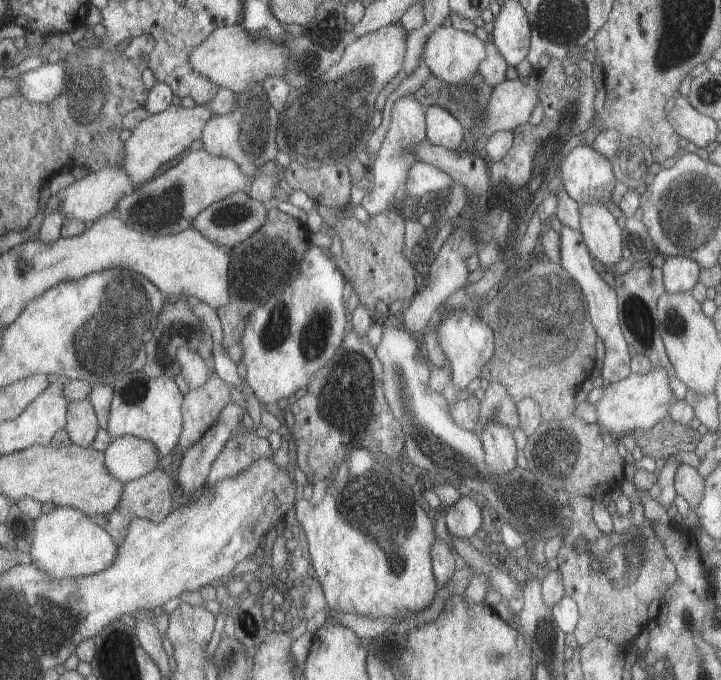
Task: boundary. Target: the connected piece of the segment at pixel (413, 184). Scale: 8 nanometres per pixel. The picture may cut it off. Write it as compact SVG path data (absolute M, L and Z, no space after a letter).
M413 162L411 170L407 172L405 190L409 196L409 202L423 202L429 192L443 192L449 188L455 180L441 172L439 168L425 164L425 162Z

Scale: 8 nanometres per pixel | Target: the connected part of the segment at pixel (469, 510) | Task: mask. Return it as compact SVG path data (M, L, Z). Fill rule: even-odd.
M461 496L451 510L445 516L445 526L447 526L447 534L451 534L453 538L461 538L461 540L469 540L473 534L479 532L479 528L483 526L483 516L481 516L481 508L477 506L477 502L473 498L465 498Z

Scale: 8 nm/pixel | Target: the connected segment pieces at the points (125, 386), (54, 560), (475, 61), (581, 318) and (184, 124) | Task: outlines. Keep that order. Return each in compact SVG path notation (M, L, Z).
M147 372L139 374L129 374L121 378L119 382L113 384L117 388L117 396L113 402L113 412L111 420L107 426L107 432L113 440L119 438L145 438L159 448L159 454L163 460L169 460L179 446L183 432L185 432L185 412L183 412L183 402L185 394L179 388L179 380L171 378L169 374L151 380Z
M57 508L49 514L43 514L35 524L37 532L31 556L39 570L43 570L51 578L67 580L79 576L93 576L103 570L109 570L117 562L119 544L105 528L101 528L97 522L93 522L91 516L81 510Z
M443 24L441 28L433 30L427 36L423 56L425 56L425 66L435 78L447 84L465 84L473 74L479 72L479 64L485 60L487 52L485 52L485 42L481 42L473 32L463 32L451 24Z
M541 254L523 256L493 288L491 302L479 310L477 302L465 302L465 306L495 334L495 356L483 366L479 378L505 386L517 404L531 398L549 422L575 416L575 396L583 382L595 376L597 332L587 314L585 296L567 270L545 262Z
M173 104L169 110L165 110L161 114L153 114L145 122L141 122L137 126L137 130L133 130L133 136L127 142L127 160L125 160L125 170L133 178L137 188L143 186L145 182L151 182L153 178L157 178L159 170L167 162L171 162L173 158L183 154L187 148L191 148L191 144L195 140L203 140L205 126L213 120L213 116L217 116L217 114L211 110L209 104L207 106L195 104L193 108Z

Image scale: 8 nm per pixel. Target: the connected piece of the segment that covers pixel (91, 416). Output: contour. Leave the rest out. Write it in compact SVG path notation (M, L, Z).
M91 398L71 404L67 432L71 434L73 444L79 444L83 448L93 448L99 428L103 428L103 424L99 422L99 412L93 406Z

